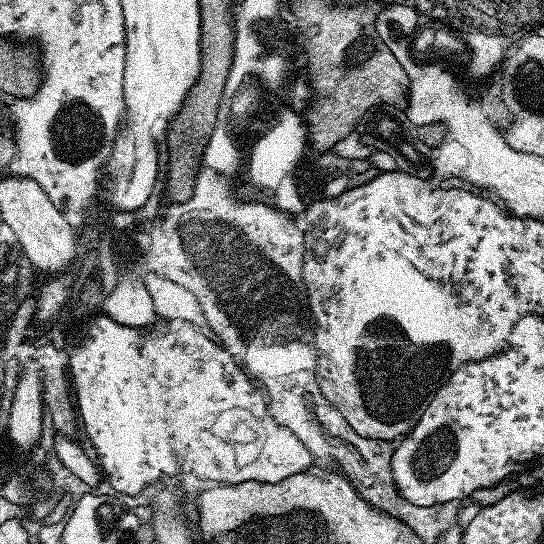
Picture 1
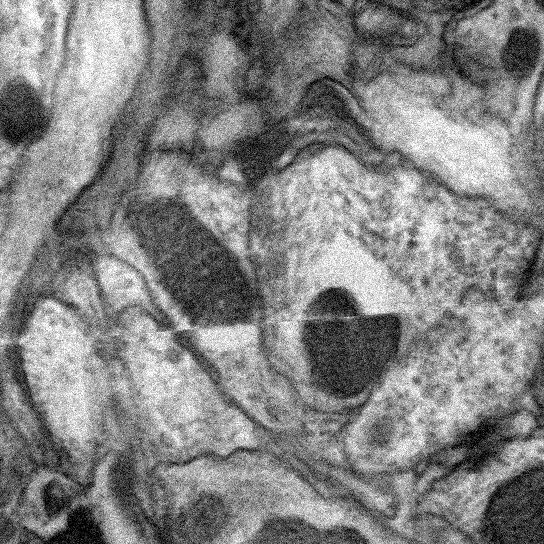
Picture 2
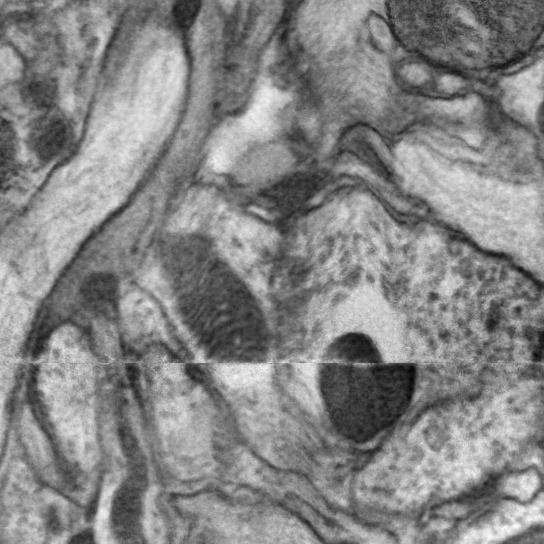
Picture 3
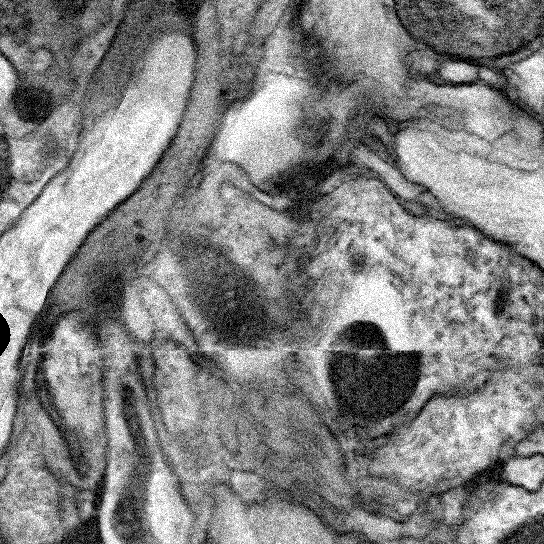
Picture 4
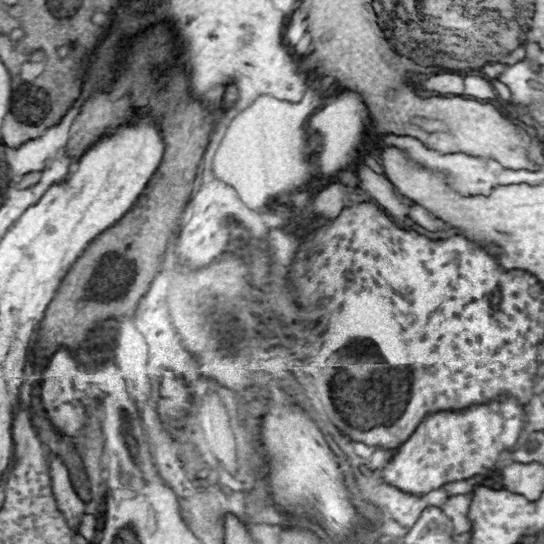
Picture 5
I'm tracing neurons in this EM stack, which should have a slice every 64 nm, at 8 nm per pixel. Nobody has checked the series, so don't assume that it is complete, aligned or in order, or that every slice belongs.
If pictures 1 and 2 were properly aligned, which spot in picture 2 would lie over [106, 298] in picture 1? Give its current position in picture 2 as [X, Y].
[51, 277]

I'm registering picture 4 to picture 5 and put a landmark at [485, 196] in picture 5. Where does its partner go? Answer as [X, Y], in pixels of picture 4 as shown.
[496, 186]

